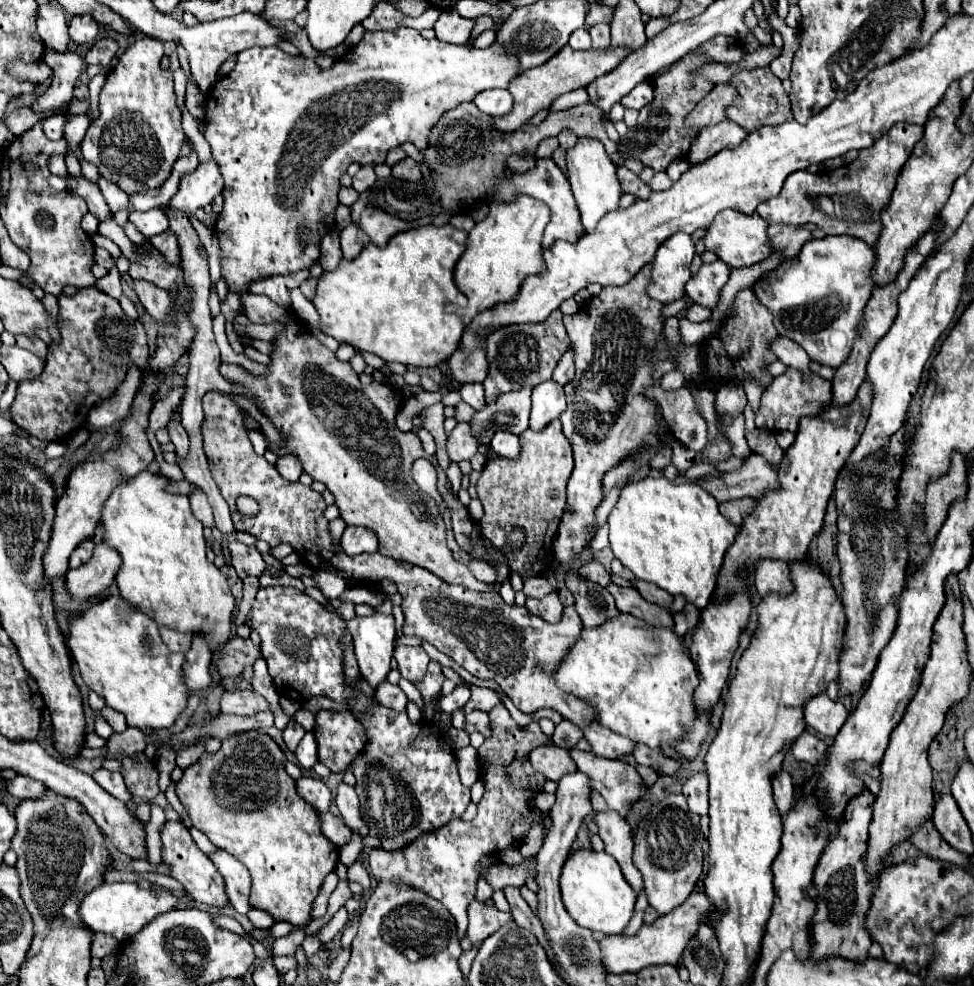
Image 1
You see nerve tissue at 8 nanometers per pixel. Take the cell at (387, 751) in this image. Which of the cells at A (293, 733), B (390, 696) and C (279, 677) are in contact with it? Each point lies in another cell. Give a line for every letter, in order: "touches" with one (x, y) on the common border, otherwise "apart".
A: apart
B: touches (388, 707)
C: touches (366, 712)

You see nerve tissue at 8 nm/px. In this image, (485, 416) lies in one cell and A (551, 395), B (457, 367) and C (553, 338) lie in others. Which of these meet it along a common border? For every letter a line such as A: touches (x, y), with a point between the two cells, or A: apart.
A: touches (531, 406)
B: apart
C: touches (508, 391)

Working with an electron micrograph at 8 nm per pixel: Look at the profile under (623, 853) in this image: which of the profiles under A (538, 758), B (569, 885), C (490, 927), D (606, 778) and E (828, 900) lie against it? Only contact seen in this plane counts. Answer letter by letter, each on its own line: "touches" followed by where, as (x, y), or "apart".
A: apart
B: touches (621, 871)
C: apart
D: touches (617, 812)
E: apart

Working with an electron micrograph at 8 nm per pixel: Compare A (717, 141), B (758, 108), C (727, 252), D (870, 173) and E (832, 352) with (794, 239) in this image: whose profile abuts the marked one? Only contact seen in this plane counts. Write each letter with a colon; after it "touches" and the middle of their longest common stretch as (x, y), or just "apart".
A: apart
B: apart
C: touches (769, 239)
D: touches (786, 223)
E: touches (798, 253)

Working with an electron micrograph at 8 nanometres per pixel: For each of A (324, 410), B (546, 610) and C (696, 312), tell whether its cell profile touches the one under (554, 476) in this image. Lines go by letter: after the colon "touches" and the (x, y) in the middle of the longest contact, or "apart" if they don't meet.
A: touches (510, 533)
B: apart
C: apart

